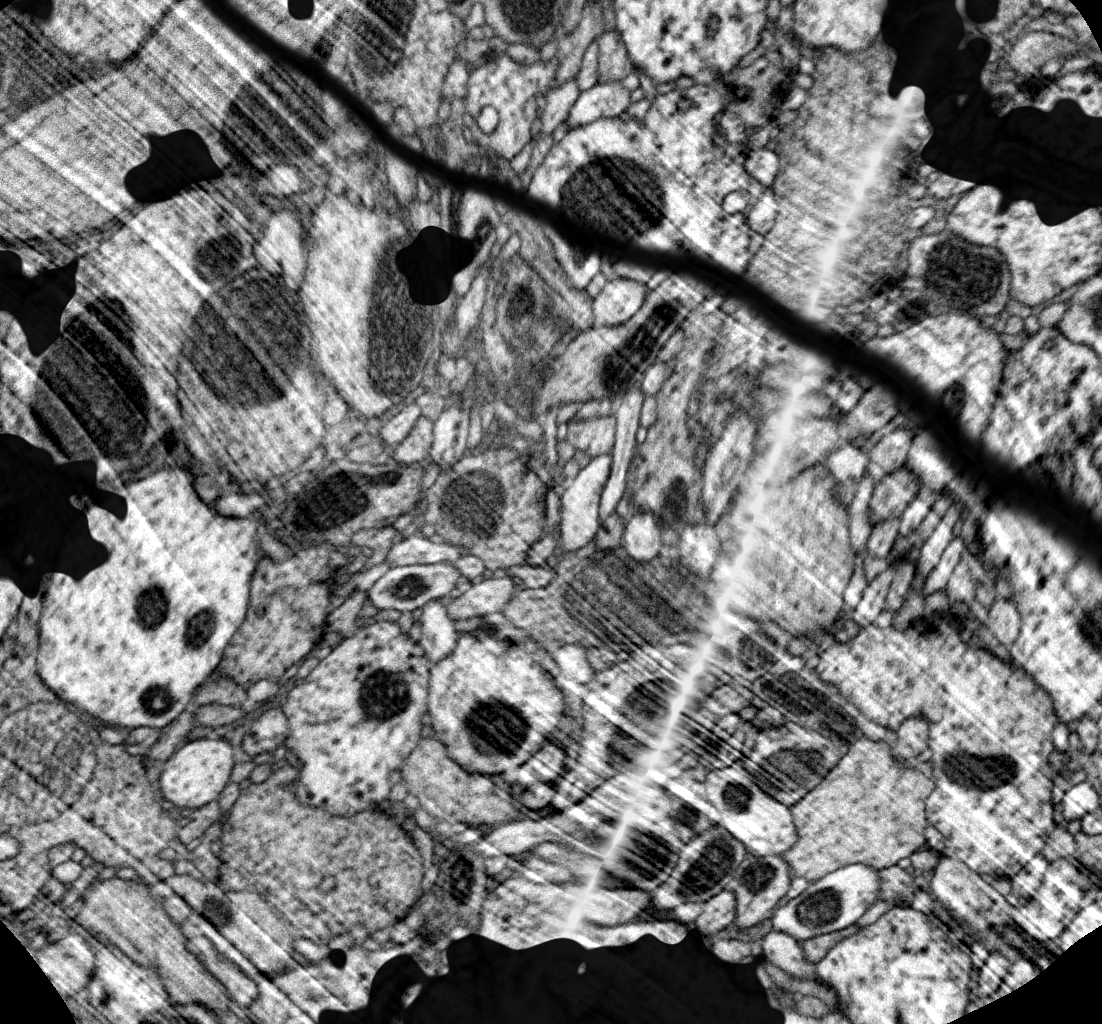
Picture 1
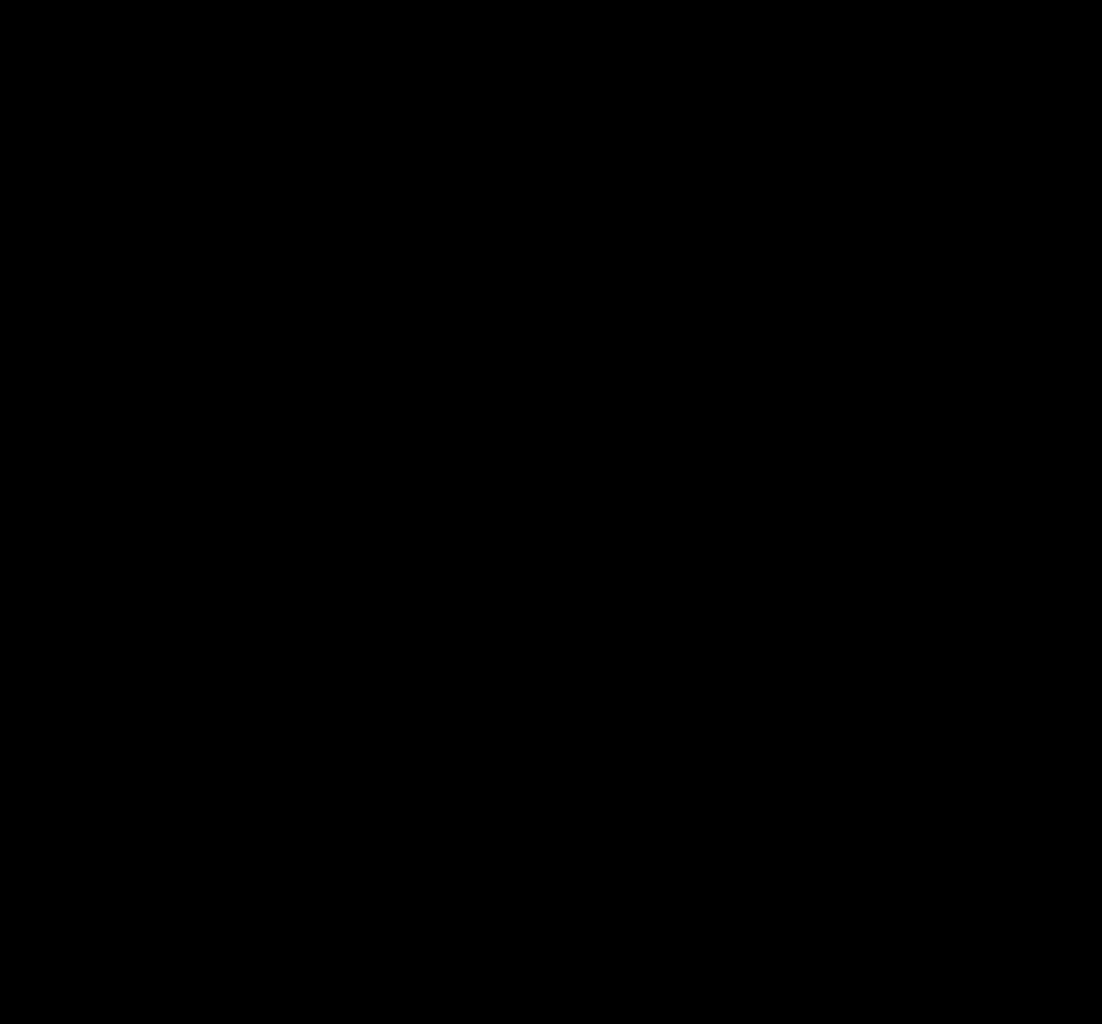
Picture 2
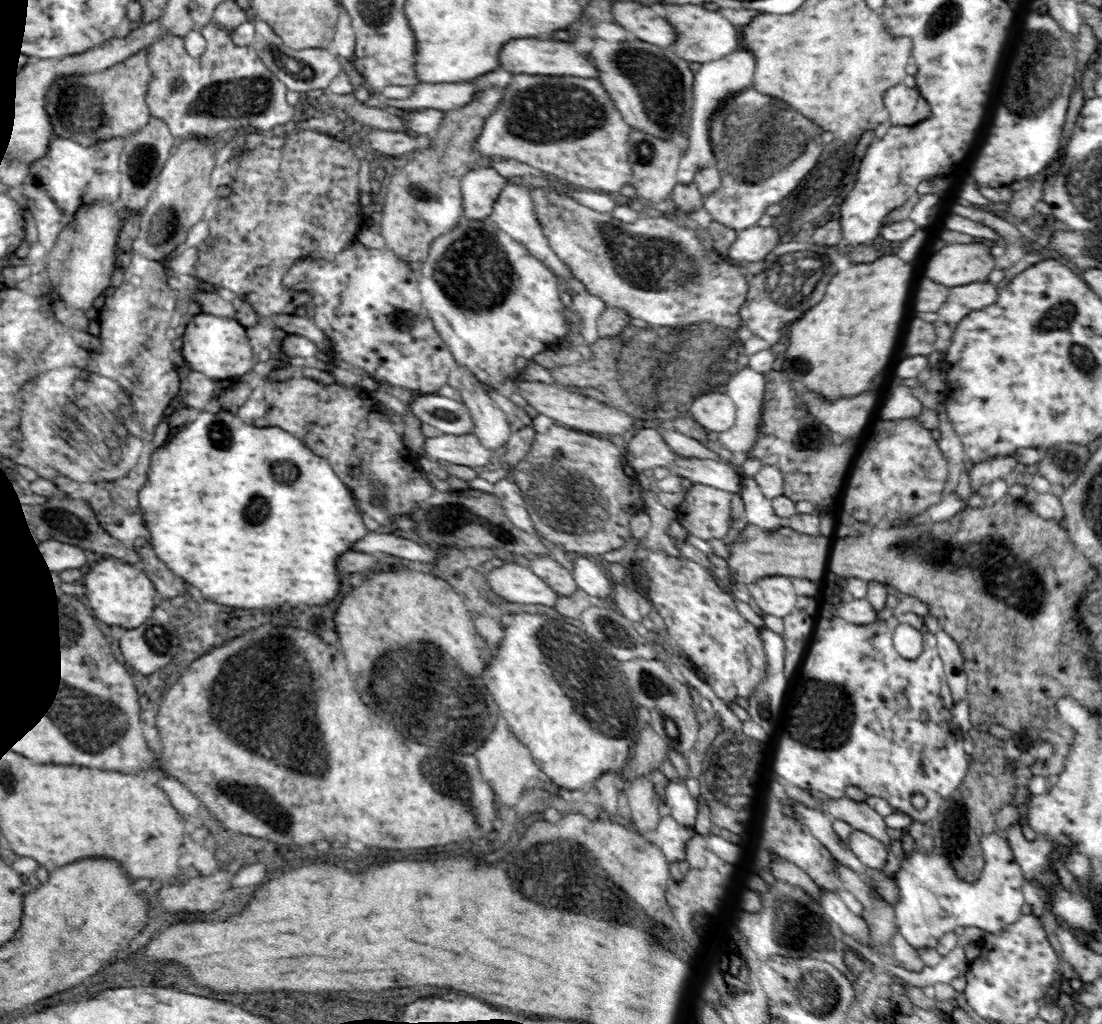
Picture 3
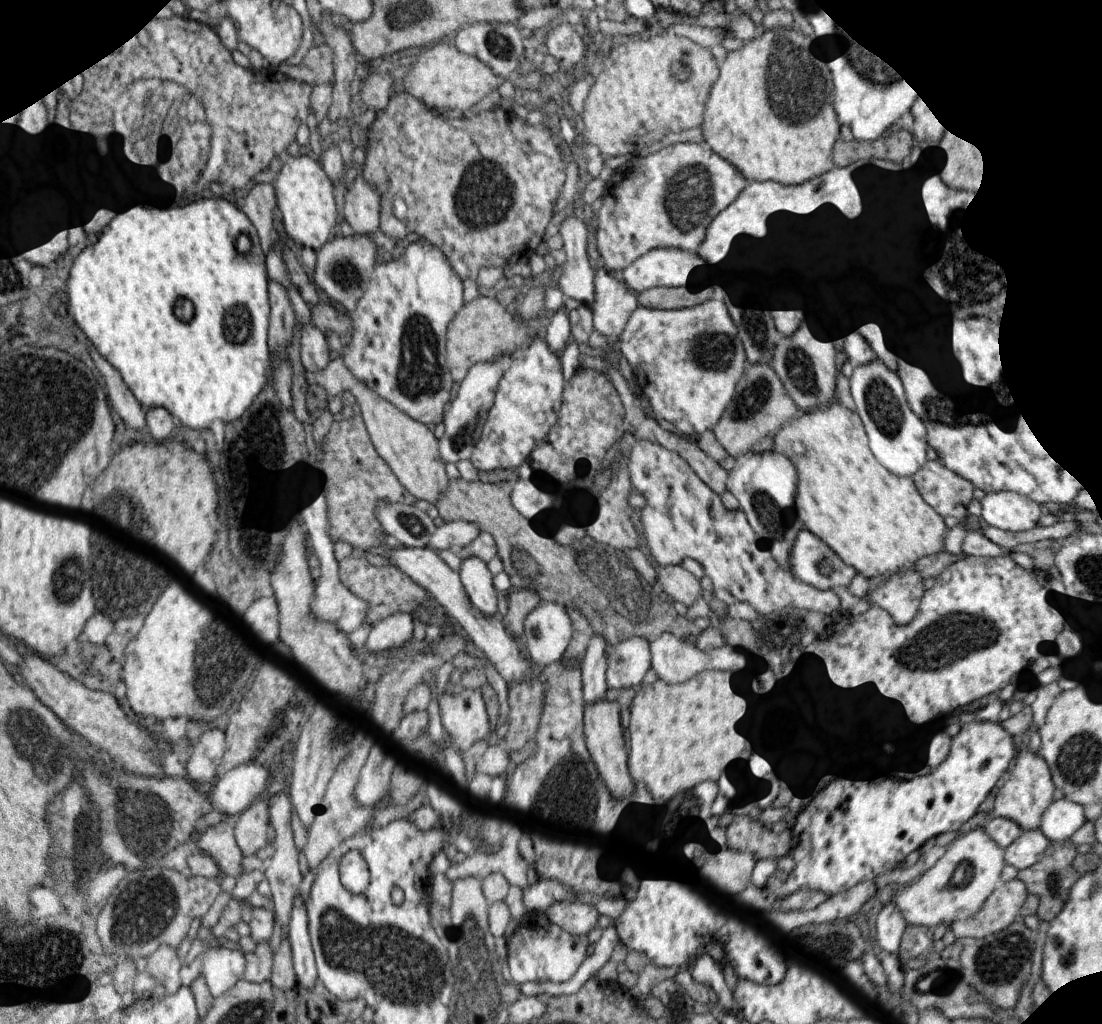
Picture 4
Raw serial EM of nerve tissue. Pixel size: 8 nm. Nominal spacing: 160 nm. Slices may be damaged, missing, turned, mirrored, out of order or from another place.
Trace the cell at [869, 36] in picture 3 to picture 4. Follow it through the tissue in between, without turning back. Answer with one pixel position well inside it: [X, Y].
[875, 522]

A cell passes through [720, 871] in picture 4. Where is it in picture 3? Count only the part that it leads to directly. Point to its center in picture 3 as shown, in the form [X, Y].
[958, 264]

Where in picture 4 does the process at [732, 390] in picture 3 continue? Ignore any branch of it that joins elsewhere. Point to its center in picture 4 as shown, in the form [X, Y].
[627, 664]

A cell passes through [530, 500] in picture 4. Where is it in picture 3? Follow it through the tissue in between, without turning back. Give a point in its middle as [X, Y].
[589, 306]

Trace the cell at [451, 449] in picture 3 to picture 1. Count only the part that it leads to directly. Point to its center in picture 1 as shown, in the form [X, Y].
[416, 550]

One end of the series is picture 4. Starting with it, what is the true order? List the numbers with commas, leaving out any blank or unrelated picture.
4, 1, 3

